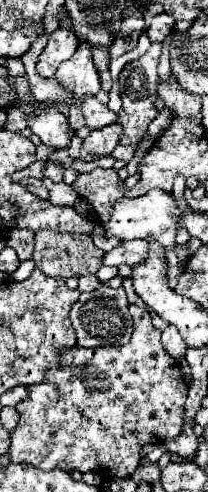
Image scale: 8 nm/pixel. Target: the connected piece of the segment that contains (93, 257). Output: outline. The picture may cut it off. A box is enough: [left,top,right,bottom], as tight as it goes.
[33,229,103,279]

